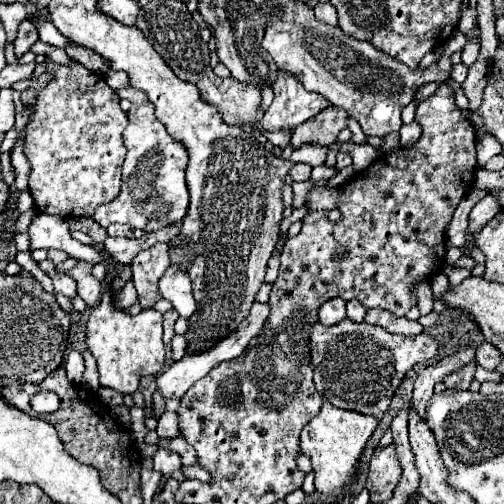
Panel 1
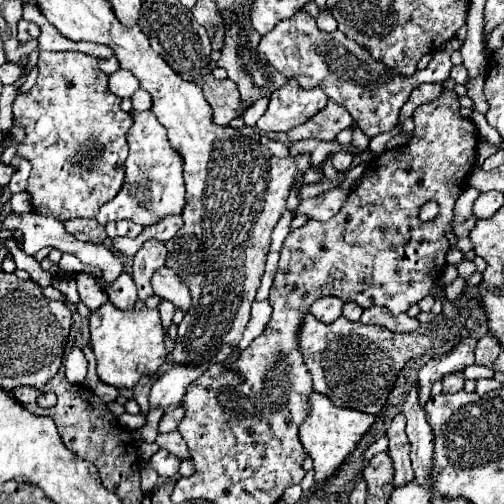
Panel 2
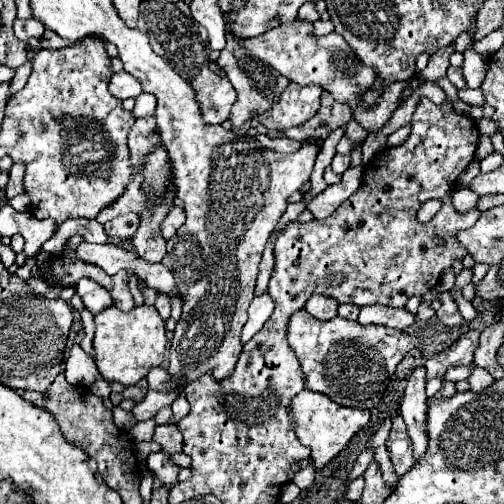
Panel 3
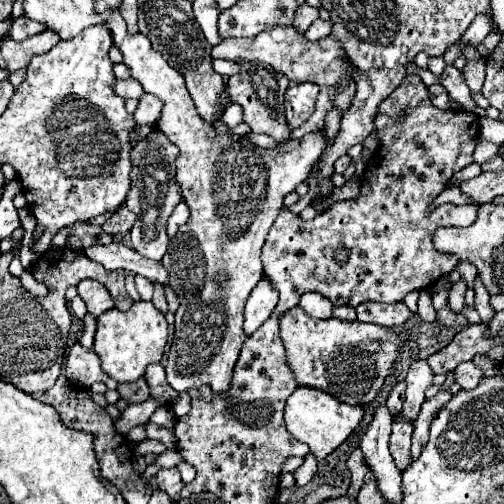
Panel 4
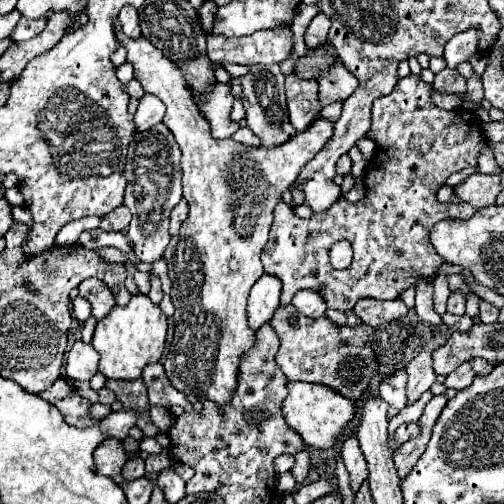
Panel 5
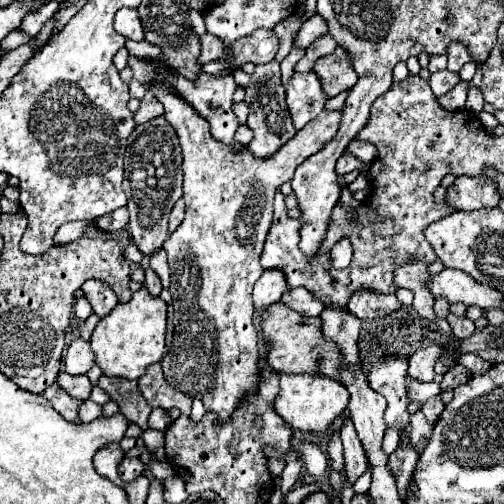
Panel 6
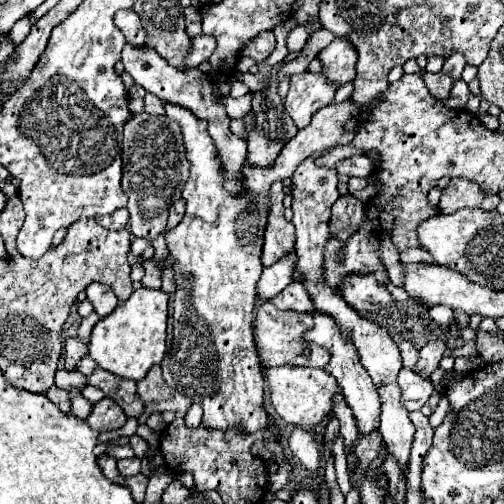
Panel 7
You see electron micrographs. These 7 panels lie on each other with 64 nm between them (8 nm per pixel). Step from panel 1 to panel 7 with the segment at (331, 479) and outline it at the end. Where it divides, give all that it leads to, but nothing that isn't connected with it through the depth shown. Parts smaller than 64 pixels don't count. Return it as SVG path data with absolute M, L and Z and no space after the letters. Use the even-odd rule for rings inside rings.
M280 366L266 370L266 382L270 388L270 402L280 418L286 424L294 424L300 428L318 426L332 414L334 396L342 394L342 388L336 384L334 376L320 368L294 368L294 366Z

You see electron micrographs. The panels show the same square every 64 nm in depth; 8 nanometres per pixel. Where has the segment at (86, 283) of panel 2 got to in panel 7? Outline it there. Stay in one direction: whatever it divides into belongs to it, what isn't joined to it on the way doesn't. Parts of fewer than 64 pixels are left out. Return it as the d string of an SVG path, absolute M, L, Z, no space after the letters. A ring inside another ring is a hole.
M100 282L88 284L88 288L86 288L84 292L86 292L88 300L92 302L92 306L94 306L94 310L96 310L96 314L98 314L100 318L108 316L108 314L118 306L116 294L114 294L108 286L104 286L104 284L100 284Z

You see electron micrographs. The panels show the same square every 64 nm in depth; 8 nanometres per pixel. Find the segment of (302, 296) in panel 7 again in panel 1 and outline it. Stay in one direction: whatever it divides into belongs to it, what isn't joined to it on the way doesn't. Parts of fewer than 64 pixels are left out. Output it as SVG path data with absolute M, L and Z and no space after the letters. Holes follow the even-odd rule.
M332 298L332 300L328 300L328 302L320 308L318 316L320 316L320 324L324 324L324 326L334 326L334 324L338 324L340 320L346 318L346 300L342 300L342 298Z

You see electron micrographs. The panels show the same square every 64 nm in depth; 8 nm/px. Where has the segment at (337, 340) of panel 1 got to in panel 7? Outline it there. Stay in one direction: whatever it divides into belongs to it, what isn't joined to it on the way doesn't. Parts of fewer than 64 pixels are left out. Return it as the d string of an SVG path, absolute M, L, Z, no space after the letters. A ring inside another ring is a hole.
M266 302L256 312L254 322L254 338L256 338L256 350L262 360L264 368L276 368L276 366L308 366L308 368L326 368L328 364L328 350L308 350L308 342L304 340L304 332L312 328L312 316L310 314L298 314L298 312L282 312L274 304Z

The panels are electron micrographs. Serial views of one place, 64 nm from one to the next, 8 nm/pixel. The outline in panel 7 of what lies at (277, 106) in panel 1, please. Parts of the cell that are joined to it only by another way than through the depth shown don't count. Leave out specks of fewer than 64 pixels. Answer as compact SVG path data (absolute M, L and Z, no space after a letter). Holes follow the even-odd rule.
M302 72L290 78L290 90L284 106L286 112L292 116L294 124L298 128L304 128L322 106L328 106L334 100L334 94L336 86L328 84L324 74Z

